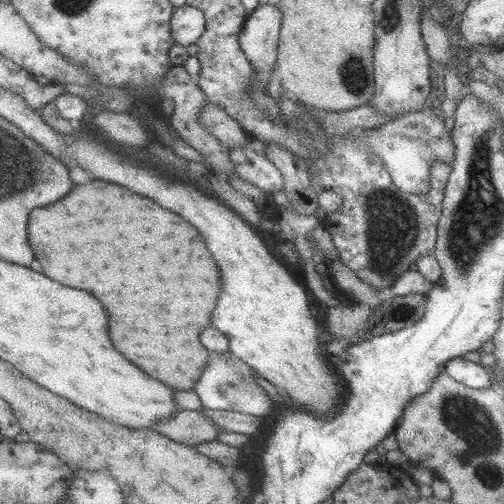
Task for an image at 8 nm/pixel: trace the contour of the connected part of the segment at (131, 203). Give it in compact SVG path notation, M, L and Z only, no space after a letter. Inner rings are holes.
M92 180L88 184L74 186L70 194L56 204L34 208L34 212L30 212L28 238L48 278L70 288L86 290L104 304L108 312L110 340L120 354L148 376L176 391L193 388L212 357L200 344L198 332L210 324L220 290L218 266L212 256L206 256L210 252L194 226L128 188ZM128 316L136 318L136 328L128 328Z

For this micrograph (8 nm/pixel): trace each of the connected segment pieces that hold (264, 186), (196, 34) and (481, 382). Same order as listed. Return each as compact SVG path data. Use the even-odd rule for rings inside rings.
M248 144L229 150L230 163L234 165L234 171L240 175L240 178L271 195L283 190L284 178L268 158L252 150Z
M186 3L175 7L170 19L170 28L172 36L175 38L175 44L188 47L190 44L198 42L205 31L205 24L205 14L199 8Z
M462 357L449 360L445 364L445 372L454 380L475 389L491 388L494 381L490 370Z

